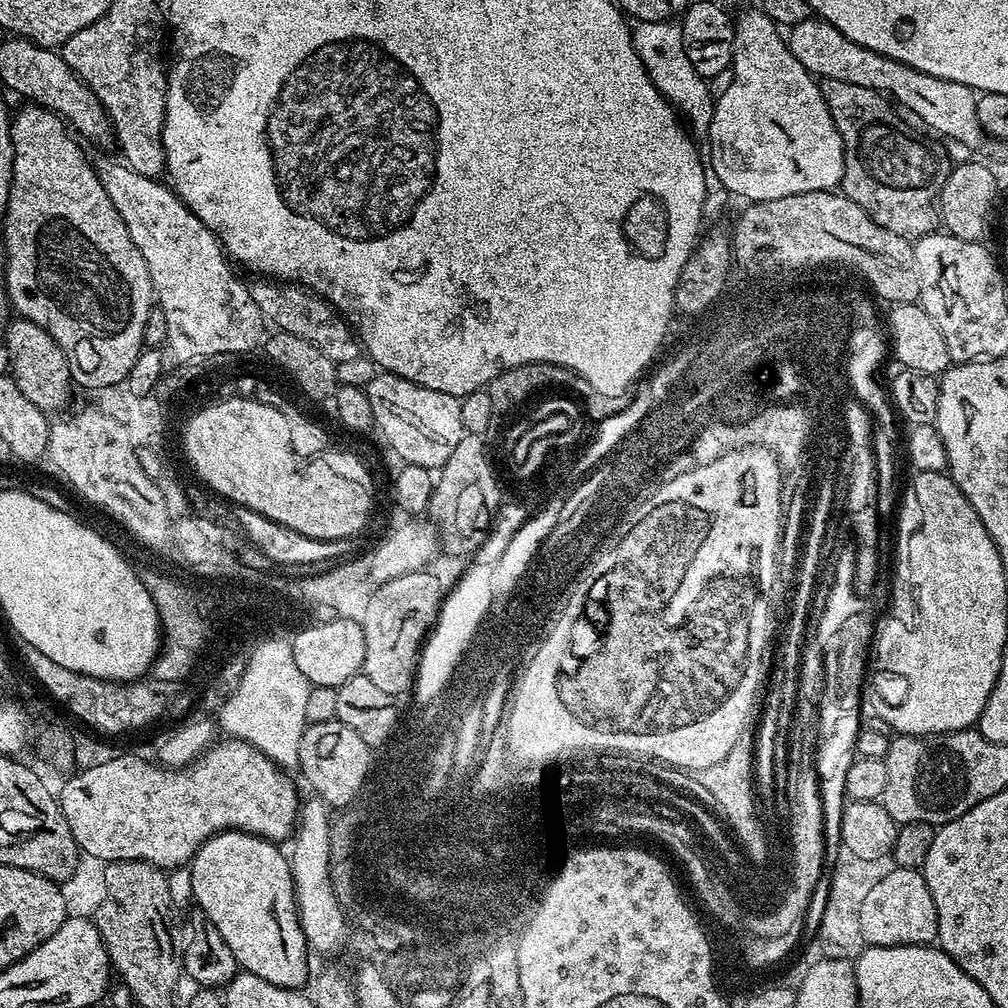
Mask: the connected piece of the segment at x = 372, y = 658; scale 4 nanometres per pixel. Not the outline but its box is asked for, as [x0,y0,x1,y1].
[359,570,450,698]

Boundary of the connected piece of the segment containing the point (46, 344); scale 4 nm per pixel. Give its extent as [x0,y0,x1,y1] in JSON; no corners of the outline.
[2,318,74,414]

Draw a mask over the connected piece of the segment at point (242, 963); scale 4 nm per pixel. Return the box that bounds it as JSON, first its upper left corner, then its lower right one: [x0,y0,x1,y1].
[190,830,310,989]

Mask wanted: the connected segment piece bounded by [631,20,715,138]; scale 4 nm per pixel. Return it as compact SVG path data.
M672 20L662 22L635 21L632 29L632 41L639 60L643 63L648 76L656 89L672 103L681 114L686 114L692 126L691 131L700 138L705 137L709 124L713 120L713 98L709 83L694 70L689 58L686 56L685 46L682 42L682 32L679 23Z

